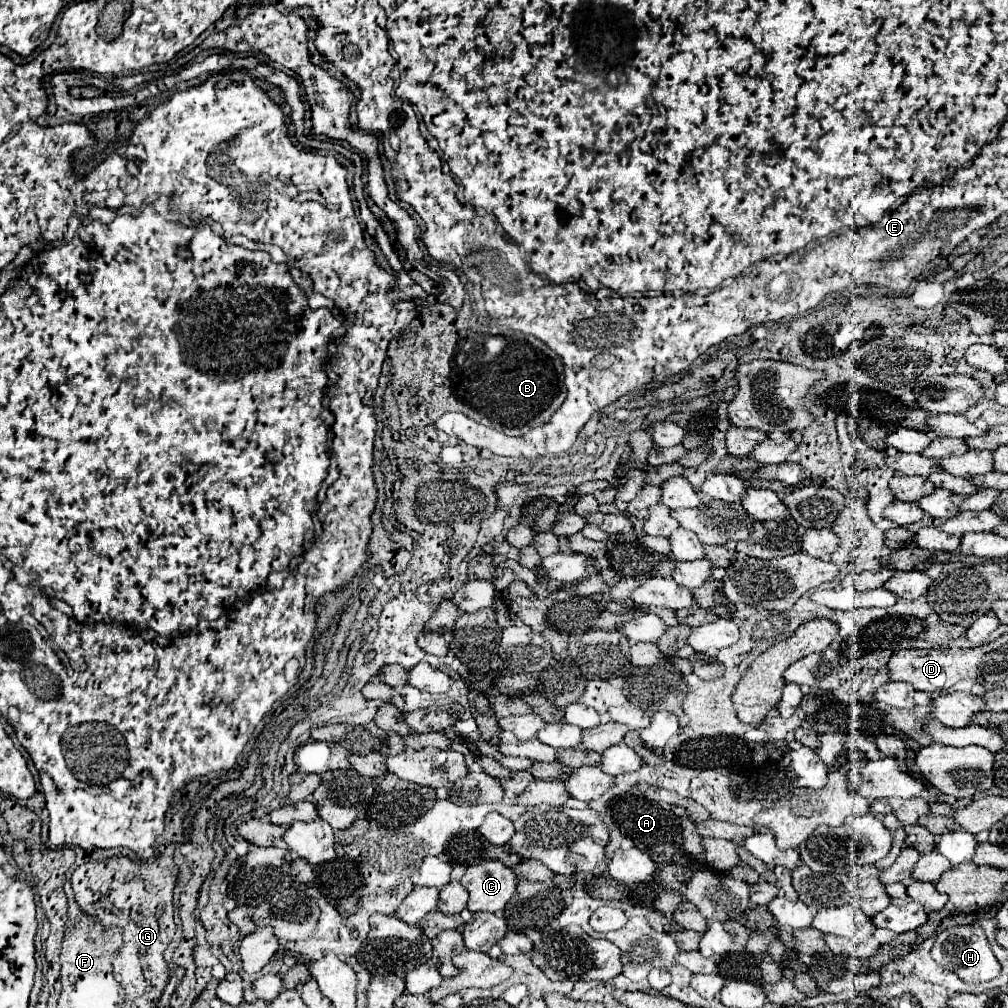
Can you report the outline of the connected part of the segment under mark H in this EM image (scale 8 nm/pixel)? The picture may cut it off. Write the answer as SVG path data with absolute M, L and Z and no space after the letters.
M960 925L960 927L948 927L936 935L934 947L932 947L932 959L956 973L964 983L976 985L976 983L986 983L996 979L1002 973L1002 965L992 953L992 947L986 939L986 933L980 925Z

